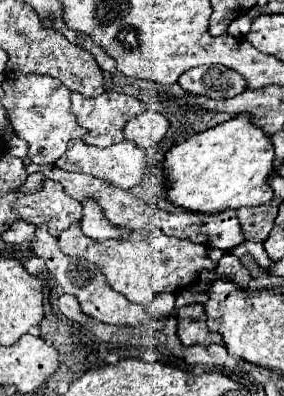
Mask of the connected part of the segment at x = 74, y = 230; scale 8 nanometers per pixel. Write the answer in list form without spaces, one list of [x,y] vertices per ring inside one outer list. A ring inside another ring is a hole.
[[[71,224],[67,230],[59,236],[59,246],[65,254],[85,258],[87,262],[93,262],[101,272],[107,276],[109,284],[125,294],[135,304],[149,304],[155,294],[161,292],[181,292],[193,282],[197,282],[201,270],[213,270],[215,262],[207,256],[207,248],[201,244],[193,244],[189,240],[173,238],[161,232],[161,228],[121,228],[123,238],[121,240],[105,240],[97,242],[91,240],[81,232],[81,224]]]

